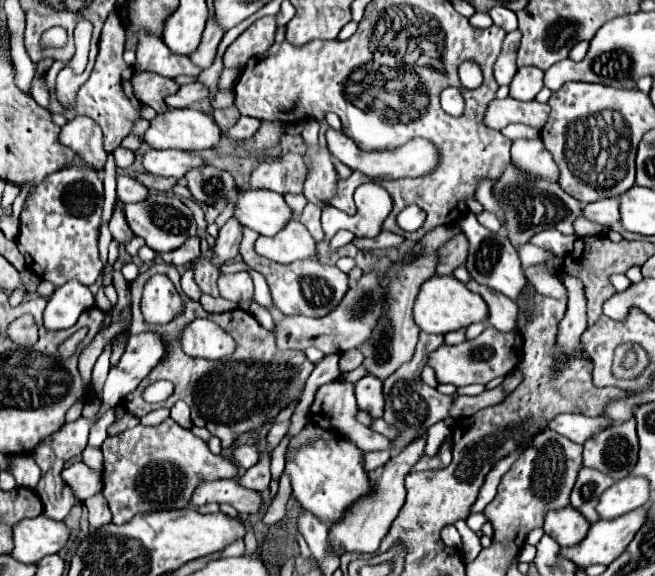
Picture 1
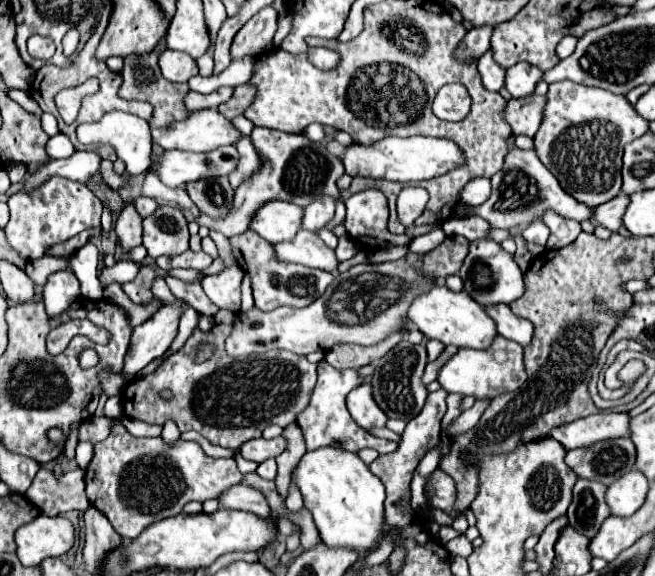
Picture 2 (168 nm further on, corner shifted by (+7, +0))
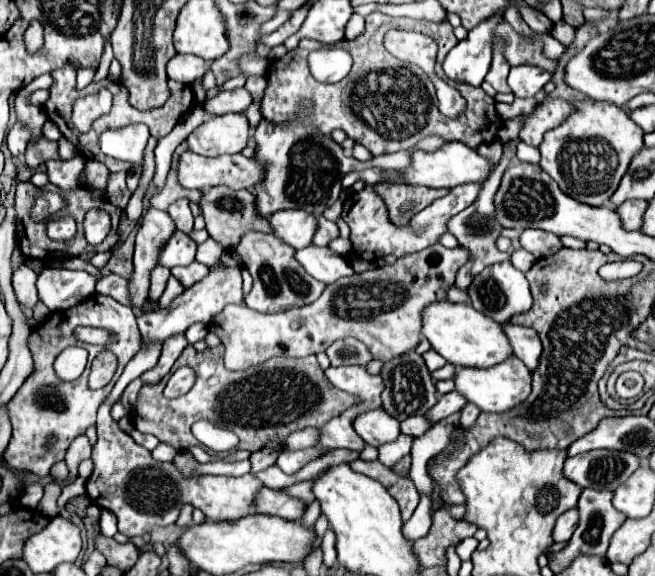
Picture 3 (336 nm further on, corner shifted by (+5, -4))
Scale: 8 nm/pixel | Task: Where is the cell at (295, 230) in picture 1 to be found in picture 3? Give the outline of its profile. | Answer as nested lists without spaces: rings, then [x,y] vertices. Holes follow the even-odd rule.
[[[309,245],[295,253],[297,261],[303,265],[303,269],[317,281],[329,285],[341,277],[353,275],[353,269],[349,261],[337,253],[333,253],[329,247],[321,249],[315,245]]]

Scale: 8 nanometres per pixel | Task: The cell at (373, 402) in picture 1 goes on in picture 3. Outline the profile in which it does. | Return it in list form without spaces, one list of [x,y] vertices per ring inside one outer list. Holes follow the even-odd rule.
[[[375,409],[373,413],[363,413],[363,417],[357,417],[355,431],[373,447],[397,441],[397,437],[401,435],[399,421],[389,417],[389,413],[385,413],[383,409]]]

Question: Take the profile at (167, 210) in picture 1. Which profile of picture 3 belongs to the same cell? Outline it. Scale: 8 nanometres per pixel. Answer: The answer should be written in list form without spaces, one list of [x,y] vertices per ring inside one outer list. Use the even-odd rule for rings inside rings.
[[[177,231],[163,247],[163,251],[159,255],[159,265],[169,267],[169,269],[177,267],[177,265],[185,267],[195,261],[195,249],[197,249],[197,243],[191,237],[187,237],[185,233]]]

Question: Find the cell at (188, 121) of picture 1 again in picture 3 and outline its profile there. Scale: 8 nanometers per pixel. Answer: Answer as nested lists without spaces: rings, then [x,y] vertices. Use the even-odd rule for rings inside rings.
[[[243,113],[217,115],[199,125],[189,137],[189,149],[205,157],[241,153],[247,147],[251,125]]]

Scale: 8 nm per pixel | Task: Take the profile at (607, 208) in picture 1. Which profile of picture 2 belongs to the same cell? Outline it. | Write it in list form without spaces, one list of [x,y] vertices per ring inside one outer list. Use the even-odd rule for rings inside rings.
[[[619,193],[619,197],[595,207],[593,209],[593,223],[601,225],[609,231],[617,231],[623,225],[621,217],[627,209],[627,201],[629,201],[629,197],[625,193]]]

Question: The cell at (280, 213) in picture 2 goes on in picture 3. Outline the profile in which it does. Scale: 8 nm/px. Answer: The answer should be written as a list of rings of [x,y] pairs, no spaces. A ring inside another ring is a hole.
[[[287,209],[281,213],[273,213],[269,217],[269,223],[273,227],[273,235],[283,239],[293,249],[307,247],[317,231],[315,215],[303,209]]]

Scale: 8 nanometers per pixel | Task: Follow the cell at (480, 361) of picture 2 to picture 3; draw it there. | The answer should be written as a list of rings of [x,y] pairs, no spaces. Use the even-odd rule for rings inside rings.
[[[509,357],[509,361],[503,361],[501,365],[489,367],[489,369],[457,369],[455,375],[455,387],[461,395],[467,397],[469,403],[475,403],[485,413],[505,413],[519,403],[523,403],[531,393],[531,373],[517,361],[517,357]]]

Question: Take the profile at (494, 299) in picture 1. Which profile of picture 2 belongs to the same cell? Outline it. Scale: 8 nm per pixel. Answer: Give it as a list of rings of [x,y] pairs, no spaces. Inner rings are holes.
[[[485,305],[485,313],[495,321],[497,333],[505,339],[517,341],[519,345],[527,345],[533,335],[533,325],[527,319],[515,317],[507,305]]]

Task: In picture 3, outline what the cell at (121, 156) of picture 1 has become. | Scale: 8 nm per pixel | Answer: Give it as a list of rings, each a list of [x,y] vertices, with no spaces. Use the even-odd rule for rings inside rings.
[[[123,171],[109,175],[109,181],[107,181],[105,191],[109,193],[109,203],[113,203],[119,209],[125,209],[131,193],[129,193],[129,189],[125,185],[125,173]]]

